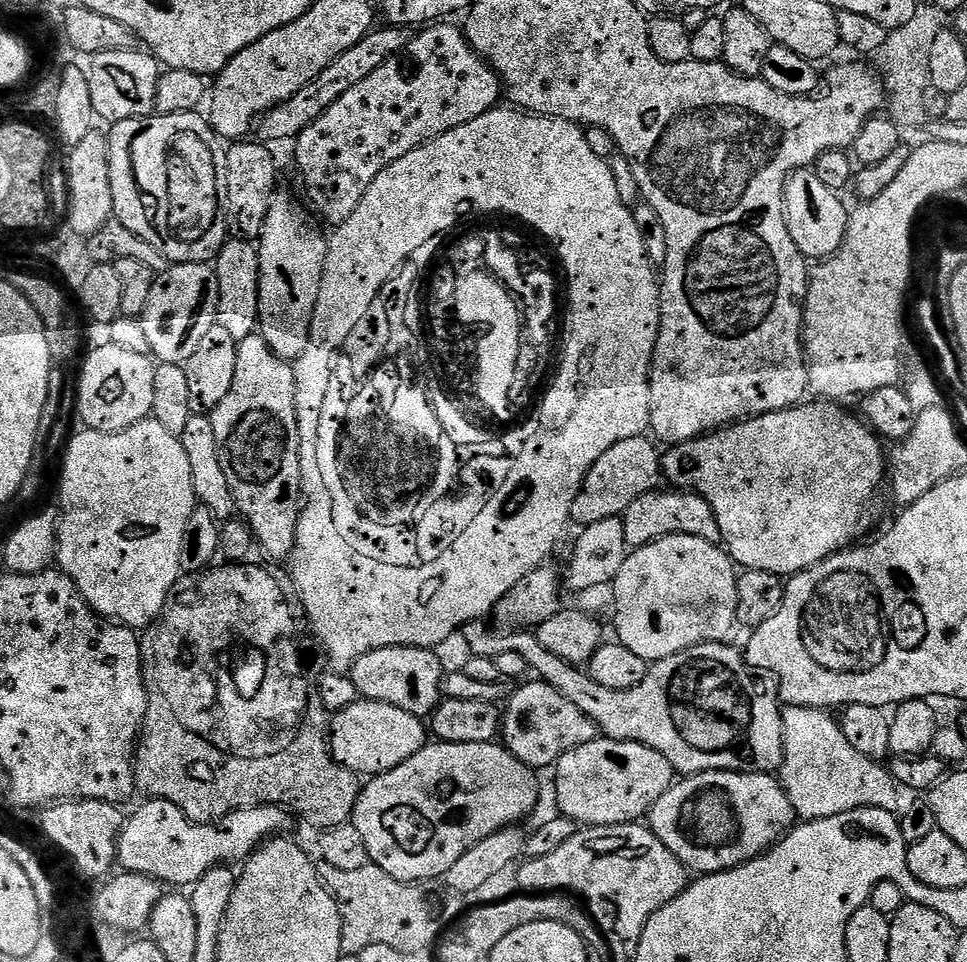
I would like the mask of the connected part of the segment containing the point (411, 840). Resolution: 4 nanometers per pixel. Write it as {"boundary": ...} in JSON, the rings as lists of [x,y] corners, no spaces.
{"boundary":[[[428,742],[418,754],[414,754],[402,766],[394,766],[394,770],[383,772],[380,776],[373,776],[360,789],[360,800],[356,803],[354,813],[354,823],[358,834],[362,834],[362,842],[366,842],[368,859],[376,864],[386,874],[390,874],[399,880],[411,880],[413,882],[436,882],[441,878],[447,877],[450,866],[470,850],[470,846],[478,846],[482,838],[490,838],[503,828],[510,828],[519,825],[520,820],[524,820],[536,808],[536,803],[540,800],[540,784],[536,781],[537,773],[528,765],[523,764],[514,754],[504,747],[503,743],[493,742],[490,744],[445,744],[443,742]]]}

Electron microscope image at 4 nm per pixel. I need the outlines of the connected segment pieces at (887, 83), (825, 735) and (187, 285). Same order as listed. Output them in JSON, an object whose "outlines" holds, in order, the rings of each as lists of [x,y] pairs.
{"outlines":[[[[935,5],[917,7],[913,18],[906,26],[893,29],[883,49],[878,53],[878,70],[887,92],[890,118],[902,130],[908,131],[920,128],[929,121],[924,108],[923,95],[930,85],[930,53],[938,34],[945,29],[943,9]]],[[[788,706],[782,712],[782,730],[784,763],[778,769],[778,779],[784,785],[784,793],[792,804],[793,813],[801,821],[834,818],[834,814],[846,814],[859,808],[881,808],[887,812],[896,812],[901,807],[902,789],[892,777],[891,771],[883,763],[866,758],[866,754],[858,754],[858,750],[846,742],[846,734],[842,734],[835,715],[823,708]]],[[[211,263],[172,264],[159,273],[150,290],[146,310],[139,316],[150,341],[152,356],[161,364],[186,363],[198,350],[202,337],[217,324],[218,278]]]]}

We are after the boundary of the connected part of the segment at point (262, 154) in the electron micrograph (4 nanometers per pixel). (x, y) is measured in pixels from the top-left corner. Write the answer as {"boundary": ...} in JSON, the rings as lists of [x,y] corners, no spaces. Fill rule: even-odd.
{"boundary":[[[236,142],[228,148],[226,158],[226,186],[223,190],[223,219],[228,221],[229,233],[240,238],[256,238],[264,230],[264,223],[272,205],[273,196],[277,195],[276,160],[267,143]]]}

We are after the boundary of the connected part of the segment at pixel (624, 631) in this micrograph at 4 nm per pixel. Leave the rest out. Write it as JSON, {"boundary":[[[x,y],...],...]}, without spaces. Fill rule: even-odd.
{"boundary":[[[664,536],[660,540],[650,542],[646,546],[629,551],[626,562],[622,562],[622,570],[618,570],[616,579],[610,585],[612,600],[616,603],[616,632],[619,643],[626,646],[626,650],[634,650],[638,658],[649,662],[655,662],[662,658],[670,658],[687,648],[693,648],[699,644],[710,644],[713,642],[724,642],[729,639],[728,635],[732,632],[732,627],[737,627],[736,603],[738,602],[738,590],[736,589],[736,577],[738,575],[737,565],[731,556],[719,543],[694,538],[693,536]]]}

